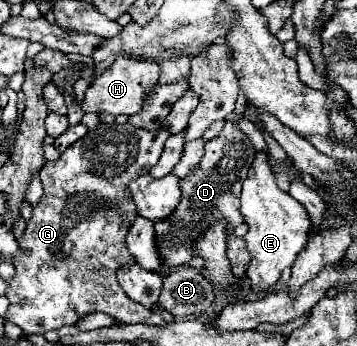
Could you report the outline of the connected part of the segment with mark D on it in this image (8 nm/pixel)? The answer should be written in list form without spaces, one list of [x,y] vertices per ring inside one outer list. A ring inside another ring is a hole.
[[[231,121],[225,123],[219,137],[209,141],[205,145],[205,155],[197,169],[189,173],[189,177],[181,179],[181,201],[173,209],[173,213],[163,219],[155,221],[155,243],[157,251],[163,261],[163,273],[181,267],[185,263],[191,263],[197,253],[193,249],[197,237],[205,233],[205,229],[213,227],[217,221],[225,221],[225,233],[231,235],[237,225],[243,223],[243,217],[239,213],[239,193],[241,193],[241,181],[247,177],[249,165],[253,161],[253,145],[249,137],[237,129]]]

